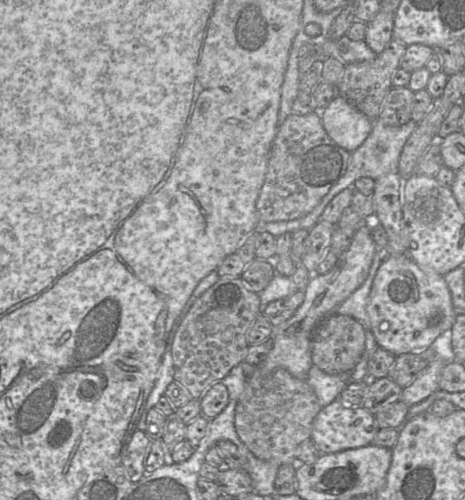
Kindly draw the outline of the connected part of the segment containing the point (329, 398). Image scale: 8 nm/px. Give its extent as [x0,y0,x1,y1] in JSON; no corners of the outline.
[306,364,350,407]

